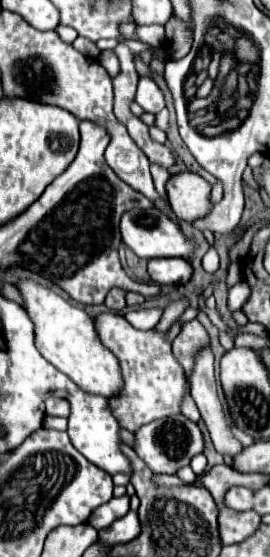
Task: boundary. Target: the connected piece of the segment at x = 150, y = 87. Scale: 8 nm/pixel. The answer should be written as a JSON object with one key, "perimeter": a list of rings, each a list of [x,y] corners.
{"perimeter":[[[142,77],[140,79],[138,91],[136,91],[136,103],[148,113],[158,113],[166,107],[164,93],[152,77]]]}

